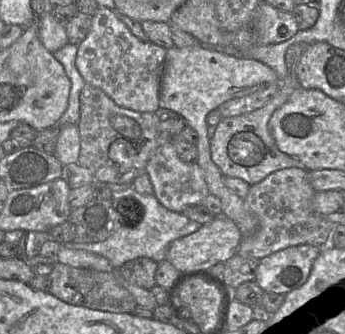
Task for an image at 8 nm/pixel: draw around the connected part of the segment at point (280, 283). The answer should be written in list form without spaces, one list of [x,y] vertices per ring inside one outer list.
[[[296,245],[258,261],[255,281],[265,292],[287,294],[302,286],[323,247]]]

